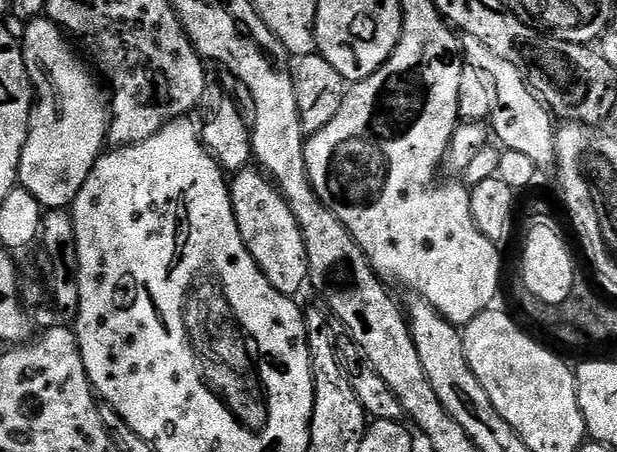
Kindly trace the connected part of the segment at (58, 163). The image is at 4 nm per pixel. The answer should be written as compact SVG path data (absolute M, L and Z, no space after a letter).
M39 18L29 21L25 28L26 33L21 33L20 36L22 57L30 75L30 83L34 85L36 99L34 111L30 113L30 129L20 154L18 184L26 188L28 194L32 194L32 198L42 204L43 209L69 209L76 194L80 194L80 186L84 186L92 166L107 147L108 100L105 95L102 97L97 82L90 77L89 70L78 61L79 53L70 49L71 41L67 33L57 24L48 18Z

